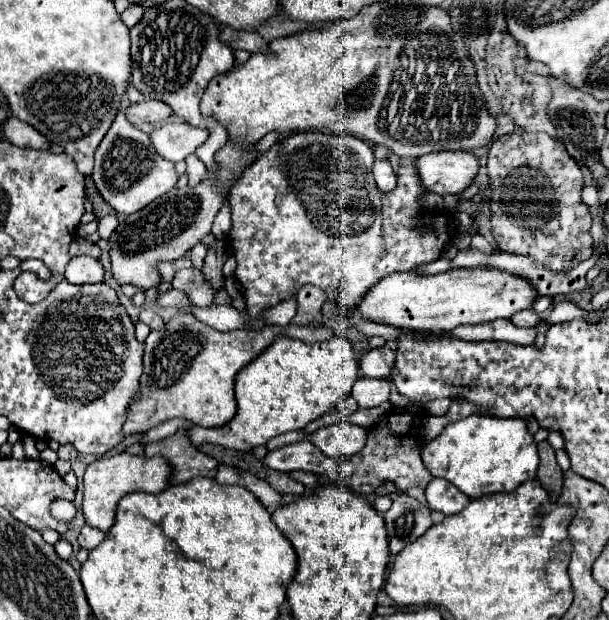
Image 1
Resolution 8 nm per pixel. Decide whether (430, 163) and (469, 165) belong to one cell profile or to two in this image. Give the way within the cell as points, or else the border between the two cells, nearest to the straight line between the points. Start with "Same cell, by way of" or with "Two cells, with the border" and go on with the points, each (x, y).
Same cell, by way of (457, 169)

